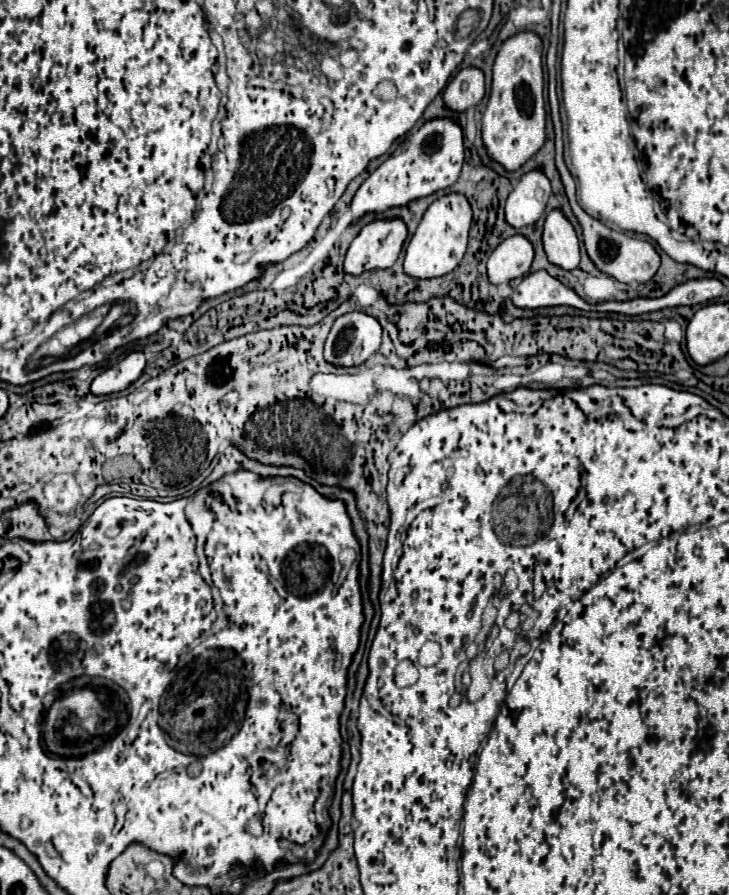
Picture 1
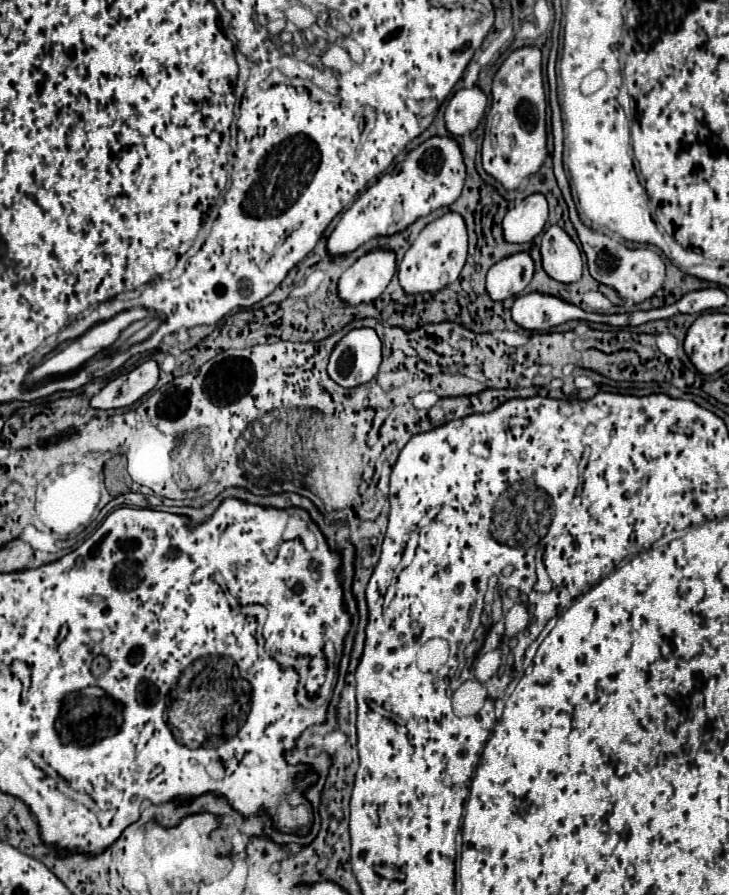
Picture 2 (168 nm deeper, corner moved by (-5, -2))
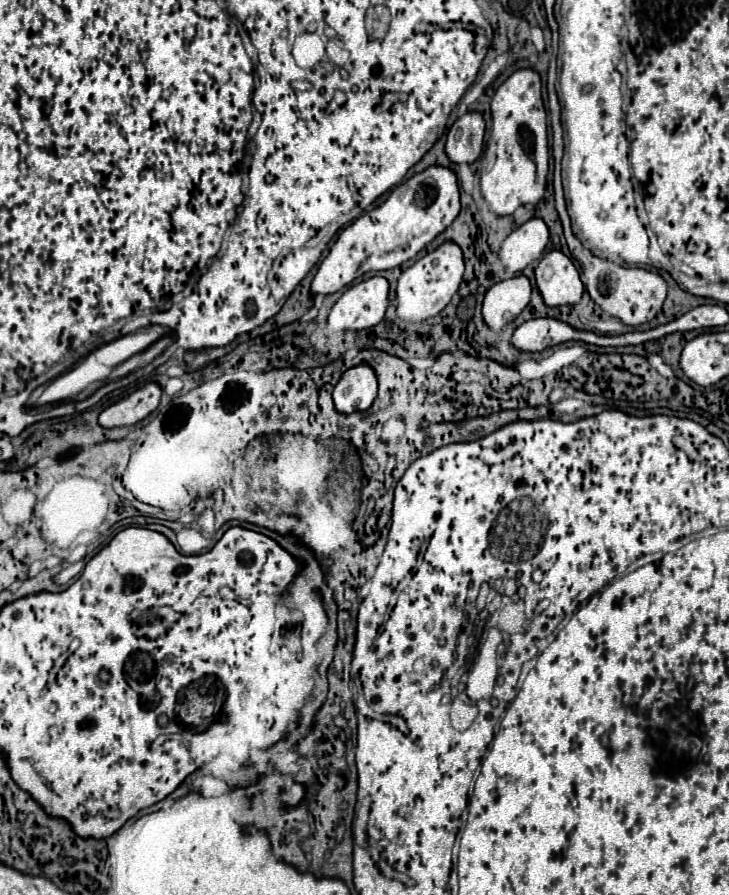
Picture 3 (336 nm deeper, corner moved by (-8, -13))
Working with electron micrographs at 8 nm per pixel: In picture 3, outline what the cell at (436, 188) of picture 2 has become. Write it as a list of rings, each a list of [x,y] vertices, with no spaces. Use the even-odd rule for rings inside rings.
[[[428,166],[396,186],[388,198],[372,212],[362,214],[346,226],[328,256],[318,266],[312,280],[312,294],[324,296],[342,290],[356,278],[372,270],[396,268],[416,256],[426,244],[442,234],[460,212],[460,186],[456,172],[446,166]]]

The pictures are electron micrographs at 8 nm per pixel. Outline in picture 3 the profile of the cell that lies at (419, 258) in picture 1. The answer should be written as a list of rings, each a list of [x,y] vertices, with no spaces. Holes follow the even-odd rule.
[[[444,240],[434,252],[428,252],[426,256],[416,260],[416,264],[412,264],[400,274],[396,288],[398,316],[410,322],[436,316],[440,310],[446,308],[446,304],[458,292],[462,276],[464,276],[464,254],[456,242]]]

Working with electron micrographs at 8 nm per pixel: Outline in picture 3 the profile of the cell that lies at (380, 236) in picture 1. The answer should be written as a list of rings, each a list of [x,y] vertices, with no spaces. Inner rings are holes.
[[[372,276],[360,284],[350,286],[328,316],[328,332],[362,330],[376,326],[388,306],[388,280],[384,276]]]

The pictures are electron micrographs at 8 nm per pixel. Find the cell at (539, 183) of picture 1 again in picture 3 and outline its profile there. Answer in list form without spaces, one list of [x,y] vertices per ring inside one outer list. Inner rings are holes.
[[[530,218],[518,230],[512,230],[504,240],[500,258],[508,274],[518,274],[528,264],[536,262],[548,244],[548,226],[542,218]]]

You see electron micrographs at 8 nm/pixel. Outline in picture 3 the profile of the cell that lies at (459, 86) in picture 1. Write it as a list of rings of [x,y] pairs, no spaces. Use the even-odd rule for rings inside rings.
[[[466,112],[464,116],[460,116],[448,130],[446,140],[448,158],[456,164],[474,162],[482,152],[484,132],[486,124],[480,112]]]

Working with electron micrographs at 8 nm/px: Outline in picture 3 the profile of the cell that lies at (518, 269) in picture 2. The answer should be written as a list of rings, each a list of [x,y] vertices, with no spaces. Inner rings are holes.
[[[524,274],[496,282],[484,296],[482,316],[490,330],[504,328],[530,302],[530,280]]]

